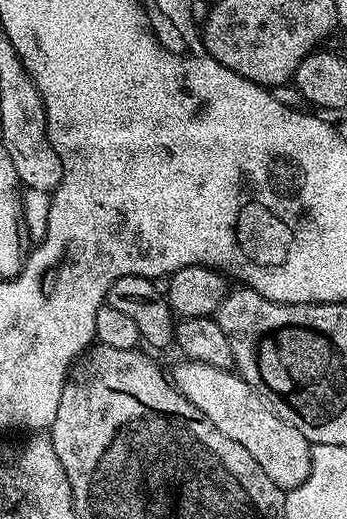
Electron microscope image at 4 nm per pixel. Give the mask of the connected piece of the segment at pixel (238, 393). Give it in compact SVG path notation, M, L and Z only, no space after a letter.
M181 360L181 363L174 368L173 374L171 373L171 381L188 402L195 404L195 408L199 408L199 412L203 412L203 416L207 416L207 420L211 420L211 424L215 424L215 428L219 428L219 432L223 432L223 436L231 436L231 440L235 440L235 444L243 444L243 448L247 448L247 452L251 452L251 456L255 456L259 468L263 468L263 472L267 472L267 476L273 483L282 488L299 485L309 474L311 442L309 443L305 439L306 431L292 421L286 420L278 411L270 410L261 395L250 388L240 374L236 372L228 374L225 370L228 369L212 362Z

